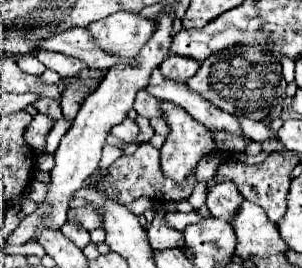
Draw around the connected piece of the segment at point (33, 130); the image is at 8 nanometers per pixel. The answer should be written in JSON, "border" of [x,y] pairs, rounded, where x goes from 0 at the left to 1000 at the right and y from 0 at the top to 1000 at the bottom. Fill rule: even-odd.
{"border":[[[123,422],[123,429],[109,437],[109,451],[96,459],[89,489],[83,489],[83,526],[89,526],[123,571],[142,571],[142,563],[149,563],[149,511],[156,511],[156,496],[169,489],[169,474],[175,474],[175,444]]]}

